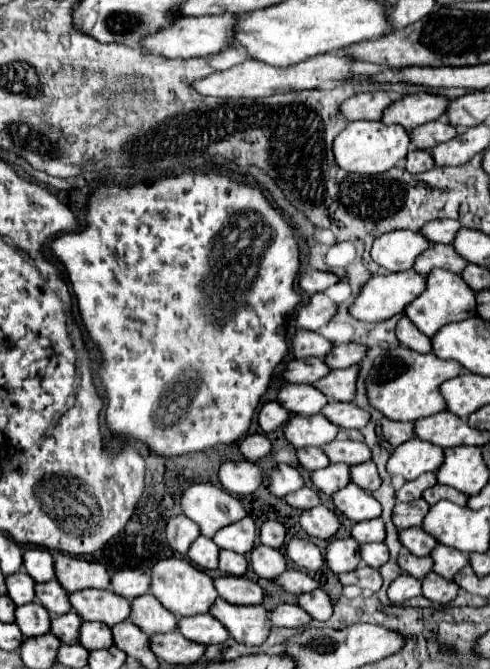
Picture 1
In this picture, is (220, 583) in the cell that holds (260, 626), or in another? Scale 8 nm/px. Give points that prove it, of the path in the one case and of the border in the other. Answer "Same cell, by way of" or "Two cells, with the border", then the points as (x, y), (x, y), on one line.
Two cells, with the border (219, 598), (222, 598), (224, 601), (228, 601), (228, 603), (241, 606), (256, 606), (263, 604)

